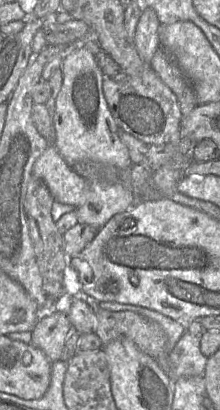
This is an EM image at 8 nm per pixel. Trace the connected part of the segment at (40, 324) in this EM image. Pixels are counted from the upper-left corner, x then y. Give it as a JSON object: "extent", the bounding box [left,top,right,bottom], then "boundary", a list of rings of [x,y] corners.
{"extent":[31,310,72,362],"boundary":[[[51,310],[43,314],[32,330],[31,344],[41,349],[51,362],[60,359],[72,325],[68,314]]]}

